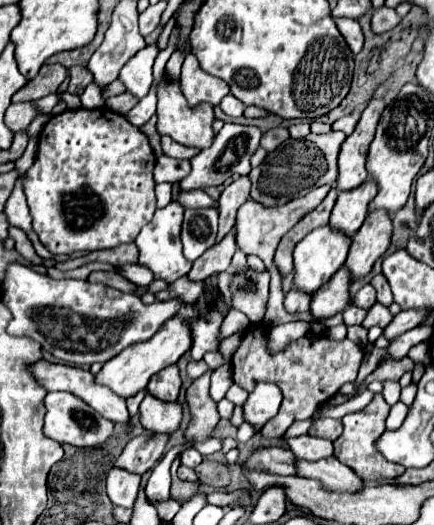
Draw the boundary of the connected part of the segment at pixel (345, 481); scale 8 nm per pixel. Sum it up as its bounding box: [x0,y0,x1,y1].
[296,456,364,492]

